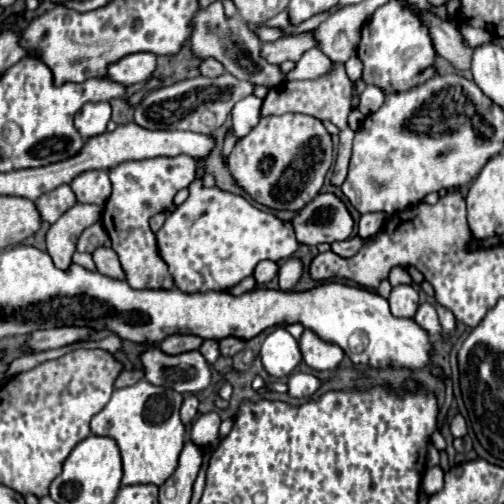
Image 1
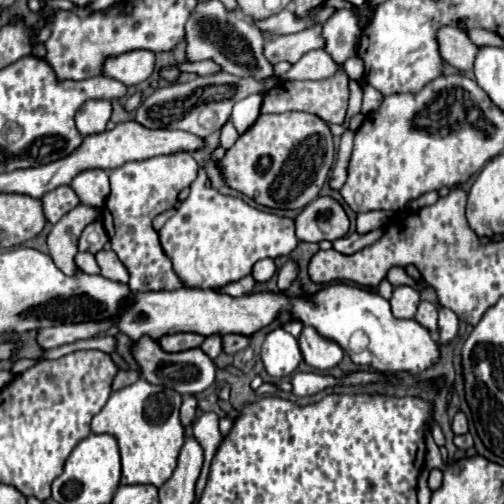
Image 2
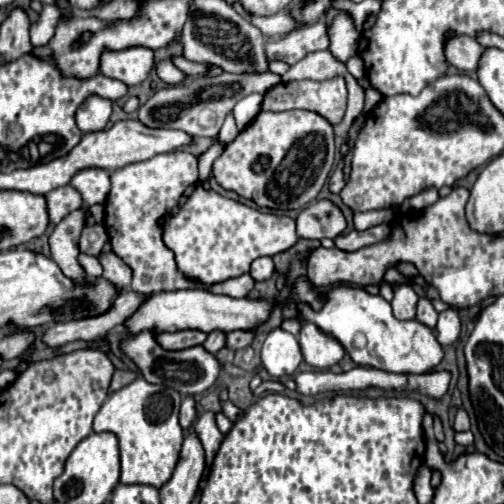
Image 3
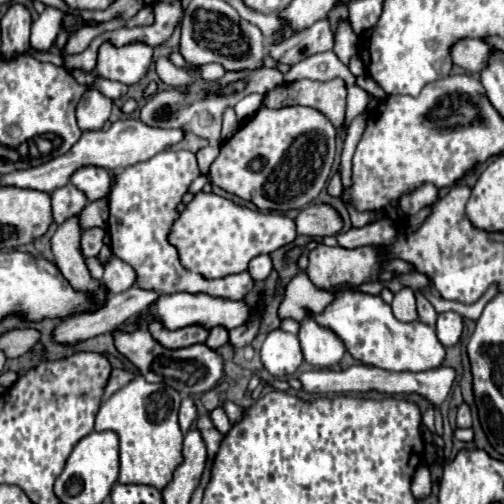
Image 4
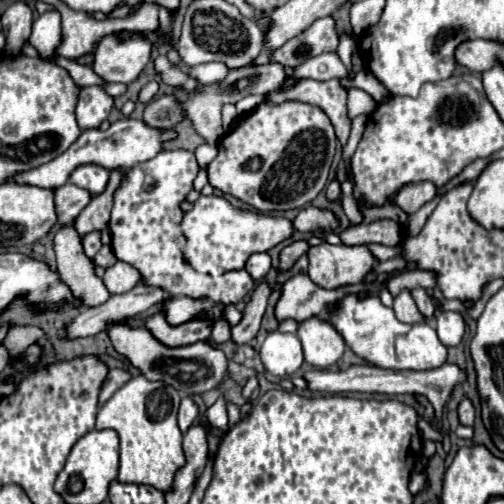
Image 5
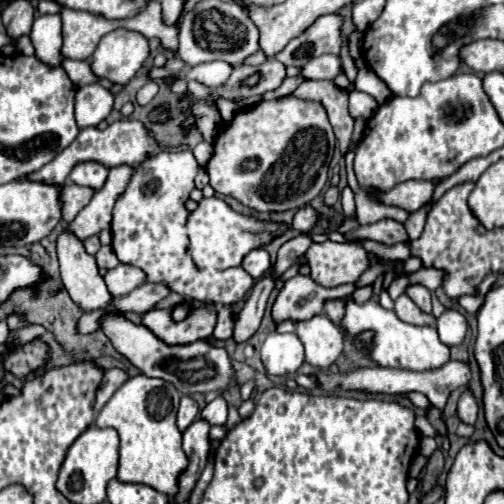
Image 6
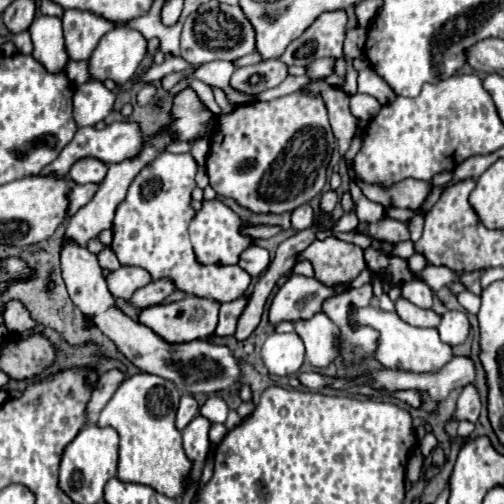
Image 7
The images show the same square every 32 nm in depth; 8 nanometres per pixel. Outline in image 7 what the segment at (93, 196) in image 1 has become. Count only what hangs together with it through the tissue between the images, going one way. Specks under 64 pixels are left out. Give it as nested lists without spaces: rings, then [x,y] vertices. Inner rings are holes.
[[[80,160],[80,164],[74,164],[70,170],[70,178],[76,184],[102,184],[106,178],[108,168],[100,164],[100,160]]]

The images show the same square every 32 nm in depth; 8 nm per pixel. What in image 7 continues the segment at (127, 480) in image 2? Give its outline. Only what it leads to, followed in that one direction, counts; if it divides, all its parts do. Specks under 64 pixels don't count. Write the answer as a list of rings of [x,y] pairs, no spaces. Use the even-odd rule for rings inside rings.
[[[142,372],[126,378],[104,406],[96,424],[110,426],[120,436],[118,478],[122,482],[146,484],[168,498],[180,498],[184,494],[184,478],[188,476],[192,462],[184,454],[180,430],[174,426],[178,400],[180,392],[170,380]]]

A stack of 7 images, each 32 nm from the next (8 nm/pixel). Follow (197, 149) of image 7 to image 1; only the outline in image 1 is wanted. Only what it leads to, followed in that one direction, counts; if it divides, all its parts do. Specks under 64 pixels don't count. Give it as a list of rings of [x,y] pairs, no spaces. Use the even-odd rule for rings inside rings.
[[[202,180],[192,182],[188,190],[188,200],[174,208],[156,232],[156,246],[174,280],[174,288],[186,294],[208,290],[226,292],[246,276],[252,276],[258,262],[278,262],[298,250],[292,224],[258,210],[244,196],[206,188]]]

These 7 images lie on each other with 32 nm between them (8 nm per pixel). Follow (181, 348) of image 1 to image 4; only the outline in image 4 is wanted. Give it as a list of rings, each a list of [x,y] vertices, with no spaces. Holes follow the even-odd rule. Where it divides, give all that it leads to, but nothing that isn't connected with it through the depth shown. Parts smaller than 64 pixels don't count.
[[[152,324],[152,328],[148,330],[164,348],[170,348],[170,350],[202,344],[208,338],[208,332],[204,332],[204,328],[180,328],[176,332],[168,332],[166,328],[160,328],[160,324]]]

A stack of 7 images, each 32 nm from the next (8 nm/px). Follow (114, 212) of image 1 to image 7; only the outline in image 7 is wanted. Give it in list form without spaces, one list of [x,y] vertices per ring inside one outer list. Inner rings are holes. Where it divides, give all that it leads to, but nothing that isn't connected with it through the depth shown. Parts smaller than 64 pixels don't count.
[[[160,152],[152,162],[148,162],[132,180],[124,200],[116,208],[112,222],[112,250],[124,266],[144,268],[152,280],[168,278],[190,296],[212,298],[220,304],[232,302],[246,294],[250,286],[250,274],[236,266],[232,268],[204,268],[196,264],[192,256],[192,244],[188,238],[188,220],[192,220],[192,190],[196,188],[196,160],[190,152],[170,154]]]

